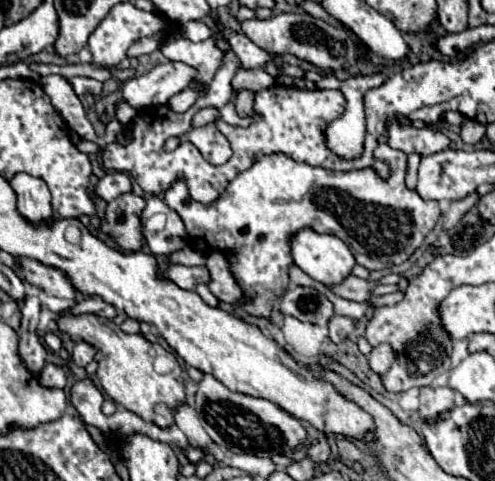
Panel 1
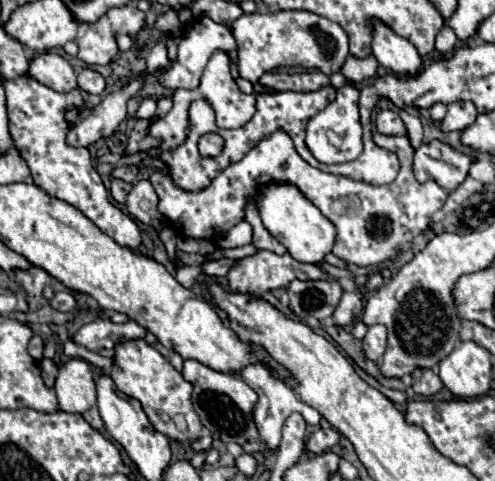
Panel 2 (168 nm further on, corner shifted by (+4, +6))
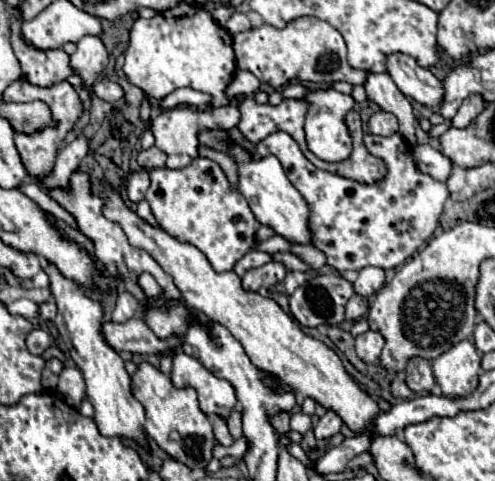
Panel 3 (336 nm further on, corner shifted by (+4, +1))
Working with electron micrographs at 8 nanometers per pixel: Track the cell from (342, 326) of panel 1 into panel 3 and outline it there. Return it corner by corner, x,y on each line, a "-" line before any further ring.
353,295
349,301
347,301
347,311
345,311
345,319
351,319
351,321
357,321
361,319
369,309
369,301
367,297
363,295

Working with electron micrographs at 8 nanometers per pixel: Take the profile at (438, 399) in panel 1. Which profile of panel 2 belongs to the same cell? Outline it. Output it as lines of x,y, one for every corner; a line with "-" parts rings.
415,370
411,376
413,376
411,388
415,390
415,394
419,394
423,398
433,398
443,388
443,382
439,380
439,376
433,370

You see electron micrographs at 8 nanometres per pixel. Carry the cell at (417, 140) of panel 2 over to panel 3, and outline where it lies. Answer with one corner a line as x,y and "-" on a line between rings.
371,73
365,83
369,101
375,101
383,111
389,111
399,121
399,133
415,145
415,115
409,99
397,89
393,79
387,73

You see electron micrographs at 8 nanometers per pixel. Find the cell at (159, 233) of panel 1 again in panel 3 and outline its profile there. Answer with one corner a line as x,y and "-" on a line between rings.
145,169
127,173
127,193
129,193
131,201
139,203
145,197
147,189
149,189
149,173

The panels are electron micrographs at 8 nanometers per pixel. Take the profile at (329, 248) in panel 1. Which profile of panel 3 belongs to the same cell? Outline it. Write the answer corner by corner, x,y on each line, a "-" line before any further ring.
225,141
229,157
237,163
237,175
239,175
239,193
247,199
253,215
261,225
269,225
275,229
277,235
285,237
293,243
311,243
311,231
309,231
309,207
301,193
291,185
287,179
279,159
275,155
267,155
261,159
255,159
253,153
243,149
243,145
235,141

